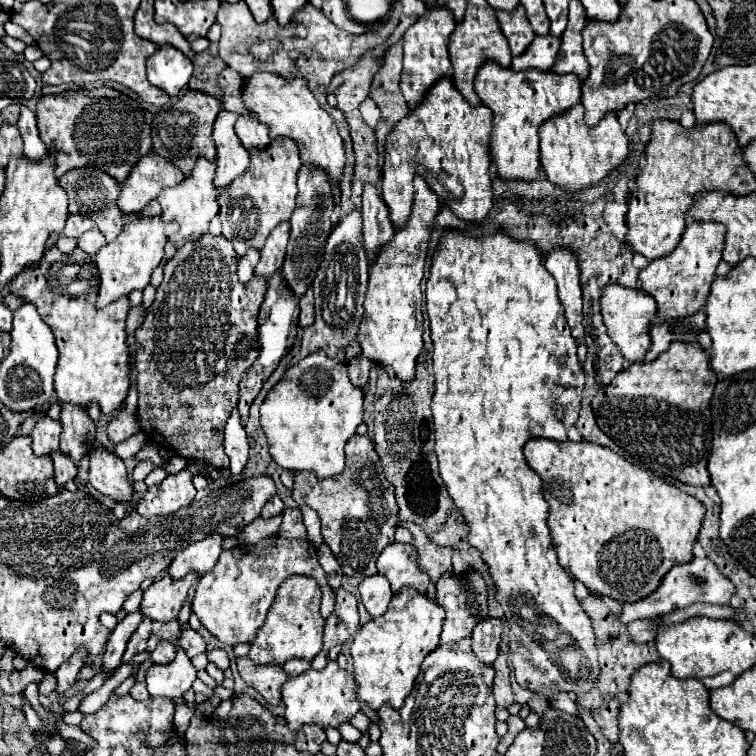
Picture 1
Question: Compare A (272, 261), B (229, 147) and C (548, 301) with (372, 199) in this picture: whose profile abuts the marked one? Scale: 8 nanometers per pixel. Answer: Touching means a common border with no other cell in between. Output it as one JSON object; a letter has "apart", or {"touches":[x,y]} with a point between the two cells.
{"A":"apart","B":"apart","C":"apart"}

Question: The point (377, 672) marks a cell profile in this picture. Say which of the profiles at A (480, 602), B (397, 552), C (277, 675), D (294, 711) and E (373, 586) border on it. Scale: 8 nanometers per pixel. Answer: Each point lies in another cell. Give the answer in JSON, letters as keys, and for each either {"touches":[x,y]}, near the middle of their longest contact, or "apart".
{"A":{"touches":[444,618]},"B":{"touches":[413,590]},"C":"apart","D":{"touches":[357,687]},"E":{"touches":[385,609]}}

